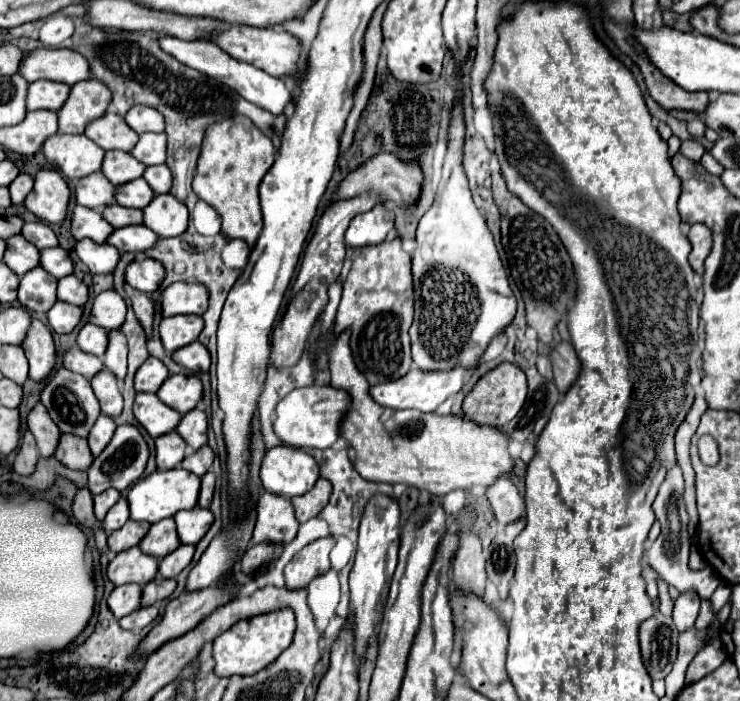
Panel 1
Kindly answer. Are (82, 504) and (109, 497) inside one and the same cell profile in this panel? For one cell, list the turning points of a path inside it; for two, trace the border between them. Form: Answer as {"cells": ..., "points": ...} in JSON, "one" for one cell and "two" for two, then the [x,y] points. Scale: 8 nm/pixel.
{"cells":"two","points":[[93,495],[94,515],[100,523]]}

